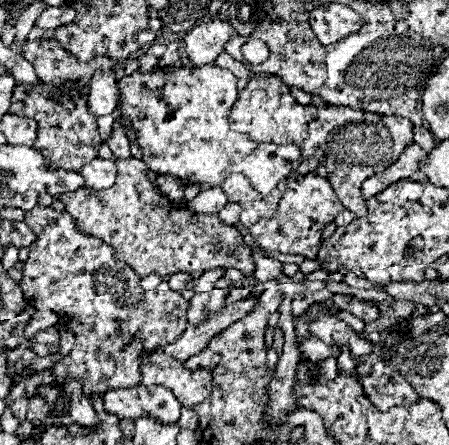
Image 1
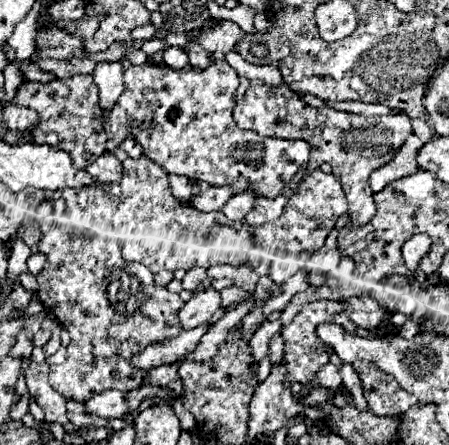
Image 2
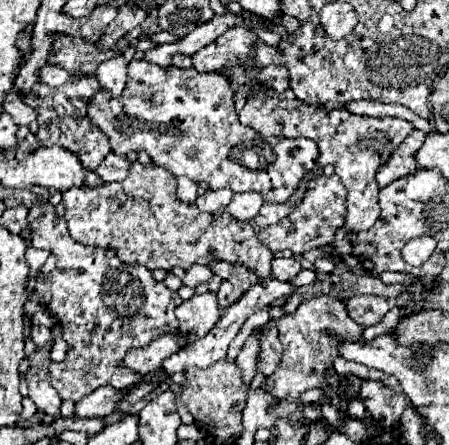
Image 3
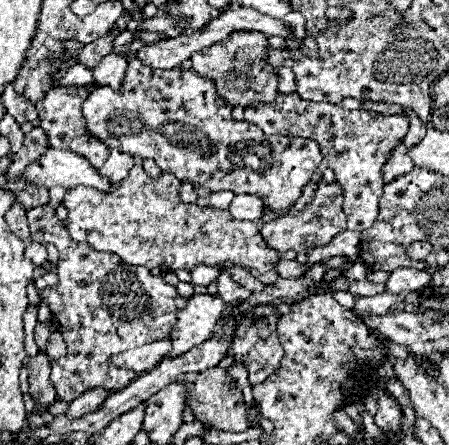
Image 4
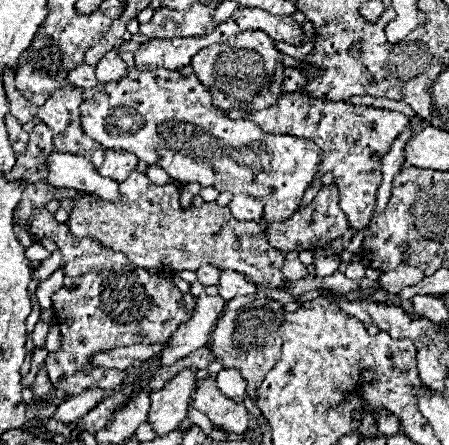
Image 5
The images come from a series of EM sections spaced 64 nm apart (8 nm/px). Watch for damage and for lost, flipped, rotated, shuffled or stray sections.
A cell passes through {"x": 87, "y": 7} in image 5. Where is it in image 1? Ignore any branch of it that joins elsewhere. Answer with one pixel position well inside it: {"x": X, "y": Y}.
{"x": 53, "y": 18}

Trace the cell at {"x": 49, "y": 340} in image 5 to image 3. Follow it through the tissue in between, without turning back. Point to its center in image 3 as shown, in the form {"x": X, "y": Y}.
{"x": 58, "y": 353}

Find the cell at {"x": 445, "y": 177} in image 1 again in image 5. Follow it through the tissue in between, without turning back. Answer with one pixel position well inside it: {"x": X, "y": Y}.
{"x": 428, "y": 148}

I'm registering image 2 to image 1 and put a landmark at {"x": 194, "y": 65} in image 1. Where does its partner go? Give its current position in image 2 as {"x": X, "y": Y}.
{"x": 198, "y": 63}

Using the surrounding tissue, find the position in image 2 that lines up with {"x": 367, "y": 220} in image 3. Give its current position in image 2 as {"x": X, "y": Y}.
{"x": 364, "y": 219}

